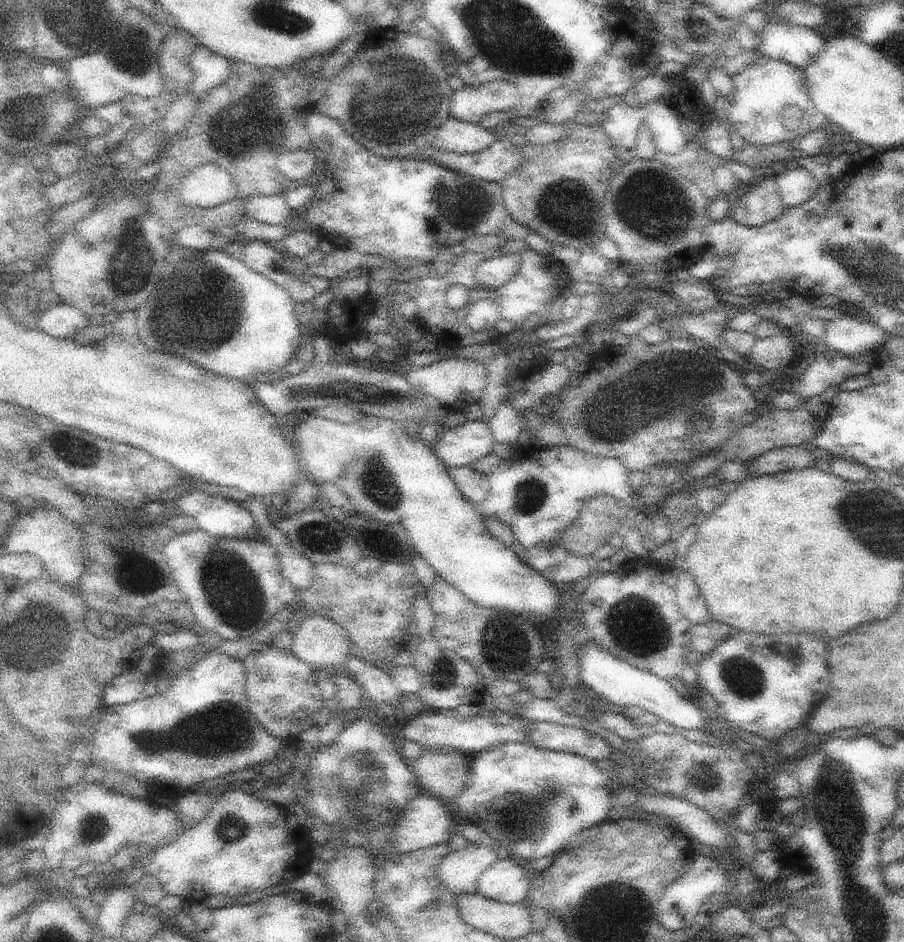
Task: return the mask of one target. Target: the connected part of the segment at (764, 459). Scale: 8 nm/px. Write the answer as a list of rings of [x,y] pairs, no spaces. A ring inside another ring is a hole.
[[[794,445],[773,448],[763,455],[744,462],[747,462],[748,477],[761,477],[792,469],[805,469],[814,467],[816,463],[811,451]]]

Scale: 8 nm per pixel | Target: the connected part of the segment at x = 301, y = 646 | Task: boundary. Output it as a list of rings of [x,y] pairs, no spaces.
[[[308,615],[292,634],[291,649],[305,663],[330,672],[343,670],[353,644],[344,627],[324,615]]]

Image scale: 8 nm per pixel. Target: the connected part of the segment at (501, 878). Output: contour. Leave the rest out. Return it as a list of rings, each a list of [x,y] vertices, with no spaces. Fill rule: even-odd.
[[[516,857],[498,859],[480,876],[477,890],[501,903],[519,903],[528,898],[532,872]]]

